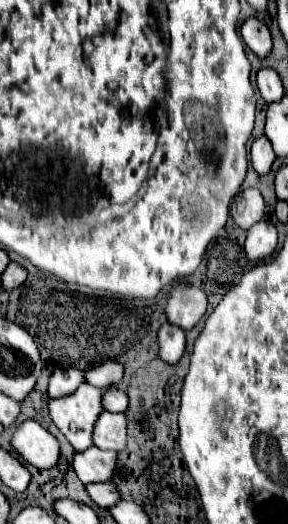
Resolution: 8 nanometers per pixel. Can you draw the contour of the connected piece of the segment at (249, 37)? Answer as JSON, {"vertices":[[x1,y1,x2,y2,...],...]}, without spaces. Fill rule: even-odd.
{"vertices":[[250,17,240,27,240,33,242,33,244,43,252,49,254,55,258,55,258,59,266,59,270,55,272,39,270,39,268,27,262,21,258,21,256,17]]}

